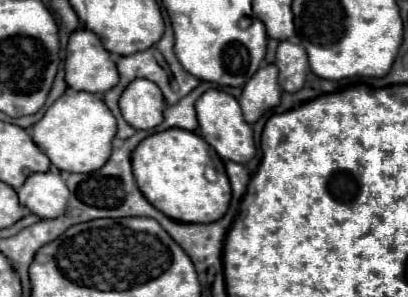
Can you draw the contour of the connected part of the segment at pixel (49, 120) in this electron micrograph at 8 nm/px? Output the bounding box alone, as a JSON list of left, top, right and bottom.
[31,90,117,172]

